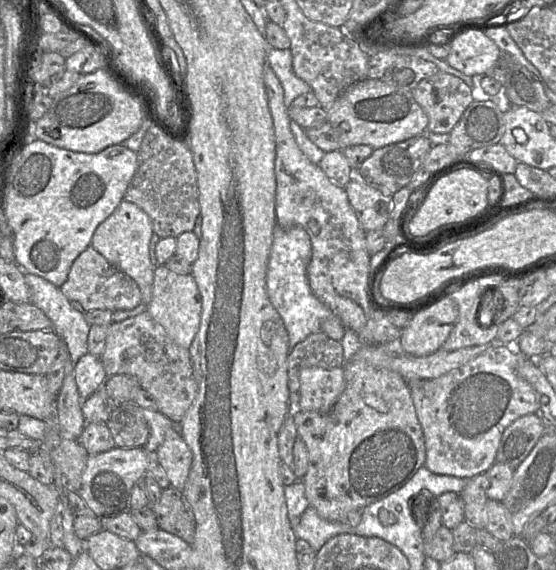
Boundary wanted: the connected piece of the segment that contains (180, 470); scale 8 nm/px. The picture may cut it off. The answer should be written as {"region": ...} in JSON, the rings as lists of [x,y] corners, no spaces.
{"region":[[[177,427],[167,433],[153,456],[154,462],[165,471],[171,487],[182,491],[191,469],[192,453]]]}

